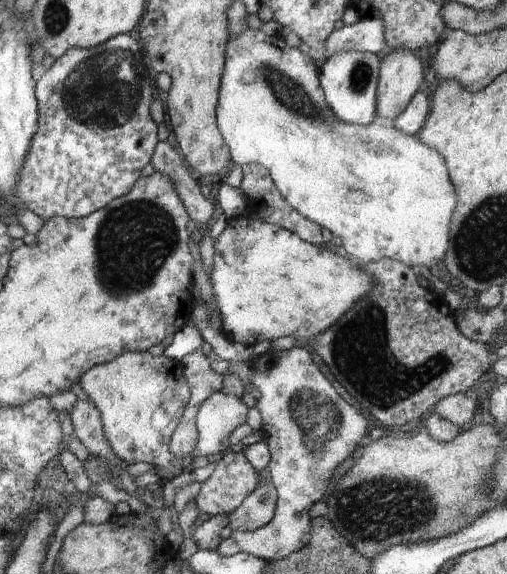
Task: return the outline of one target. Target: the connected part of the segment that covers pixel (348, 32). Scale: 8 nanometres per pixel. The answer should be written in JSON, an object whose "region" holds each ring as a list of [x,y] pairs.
{"region":[[[376,17],[360,18],[353,25],[334,30],[326,41],[326,60],[339,50],[370,51],[378,54],[385,45],[385,26]]]}

